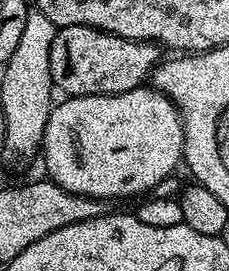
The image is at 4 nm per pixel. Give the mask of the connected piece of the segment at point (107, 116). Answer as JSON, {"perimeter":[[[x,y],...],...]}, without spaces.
{"perimeter":[[[141,87],[131,89],[118,95],[90,95],[89,97],[68,97],[64,102],[53,104],[52,114],[44,128],[44,139],[42,142],[42,154],[44,153],[44,165],[48,168],[47,176],[56,185],[60,185],[66,191],[84,195],[86,197],[97,197],[100,201],[109,203],[115,202],[115,197],[136,197],[147,194],[155,190],[158,183],[162,183],[166,178],[173,176],[177,171],[176,164],[181,164],[184,155],[184,124],[180,122],[180,112],[176,110],[176,105],[164,93],[151,87]]]}

